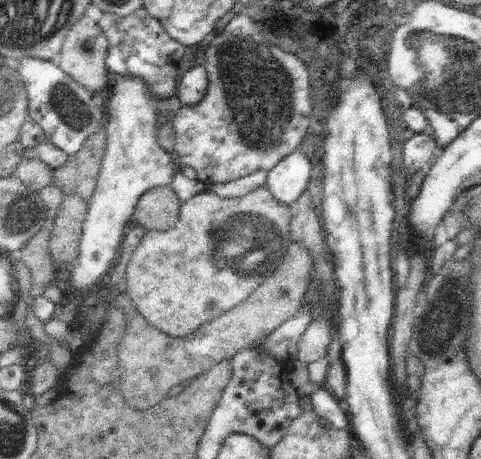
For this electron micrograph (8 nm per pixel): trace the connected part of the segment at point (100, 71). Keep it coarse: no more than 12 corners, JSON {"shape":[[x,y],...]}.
{"shape":[[88,16],[54,64],[88,92],[106,94],[108,38]]}

